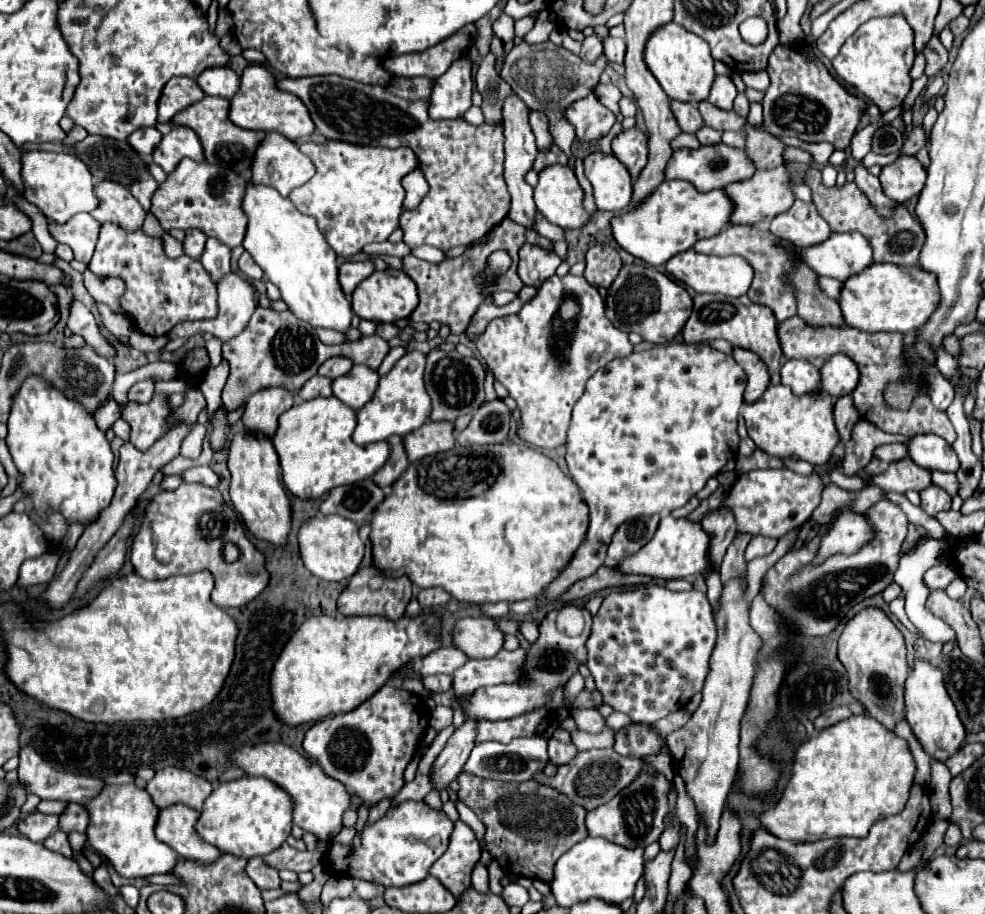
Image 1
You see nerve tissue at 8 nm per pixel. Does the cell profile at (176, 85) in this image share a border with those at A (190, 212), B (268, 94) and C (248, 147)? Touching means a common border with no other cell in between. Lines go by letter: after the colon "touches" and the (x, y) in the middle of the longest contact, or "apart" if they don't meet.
A: apart
B: apart
C: touches (187, 106)

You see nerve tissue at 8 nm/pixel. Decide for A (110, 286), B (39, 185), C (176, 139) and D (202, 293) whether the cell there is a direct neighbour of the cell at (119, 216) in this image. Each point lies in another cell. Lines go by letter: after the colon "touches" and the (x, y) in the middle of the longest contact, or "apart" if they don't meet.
A: apart
B: touches (97, 197)
C: apart
D: touches (120, 226)

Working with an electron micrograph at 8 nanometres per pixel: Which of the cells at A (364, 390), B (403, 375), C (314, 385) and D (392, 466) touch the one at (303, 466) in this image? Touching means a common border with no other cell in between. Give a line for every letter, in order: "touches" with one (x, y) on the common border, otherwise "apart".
A: touches (344, 403)
B: touches (361, 444)
C: touches (315, 398)
D: touches (386, 459)

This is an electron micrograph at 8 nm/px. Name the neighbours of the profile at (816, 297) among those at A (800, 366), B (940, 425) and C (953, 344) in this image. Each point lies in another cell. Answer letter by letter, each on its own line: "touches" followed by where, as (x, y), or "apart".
A: apart
B: touches (818, 326)
C: apart

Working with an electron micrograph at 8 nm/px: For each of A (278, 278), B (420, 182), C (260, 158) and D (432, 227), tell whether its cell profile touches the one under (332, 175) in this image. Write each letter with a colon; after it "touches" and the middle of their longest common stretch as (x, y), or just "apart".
A: touches (316, 224)
B: touches (402, 185)
C: touches (313, 167)
D: touches (380, 145)

